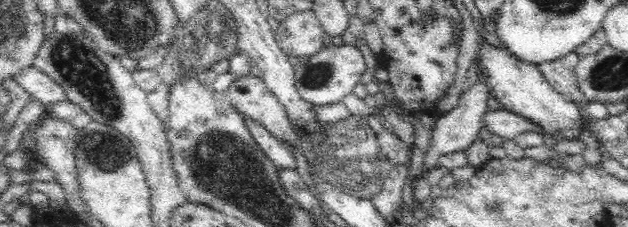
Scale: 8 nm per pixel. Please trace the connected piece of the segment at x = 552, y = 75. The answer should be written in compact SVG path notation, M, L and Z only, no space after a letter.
M571 52L555 61L539 63L537 67L552 88L569 96L569 99L578 106L587 107L592 101L581 92L576 79L576 66L579 64L580 57L579 54Z

